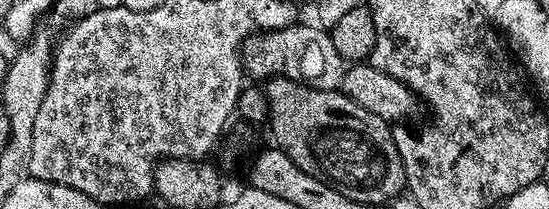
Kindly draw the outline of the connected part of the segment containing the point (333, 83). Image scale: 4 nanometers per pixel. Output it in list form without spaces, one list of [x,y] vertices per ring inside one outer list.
[[[298,23],[282,29],[267,29],[253,34],[241,46],[241,64],[244,72],[253,77],[290,77],[292,81],[302,81],[316,89],[340,90],[341,80],[347,68],[345,62],[335,51],[332,36],[316,24]]]

